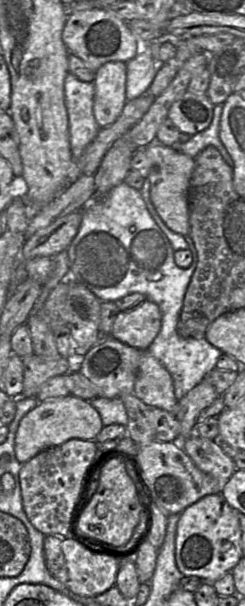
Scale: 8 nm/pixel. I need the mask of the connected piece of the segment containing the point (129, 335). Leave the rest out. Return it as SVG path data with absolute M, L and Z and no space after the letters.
M146 299L138 307L117 314L110 336L145 351L160 331L161 318L159 306Z

